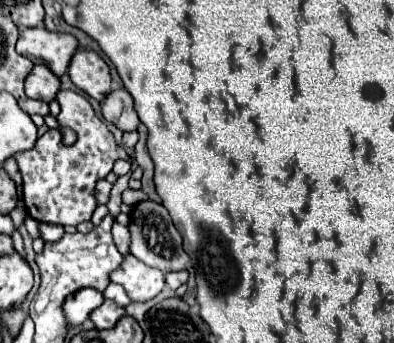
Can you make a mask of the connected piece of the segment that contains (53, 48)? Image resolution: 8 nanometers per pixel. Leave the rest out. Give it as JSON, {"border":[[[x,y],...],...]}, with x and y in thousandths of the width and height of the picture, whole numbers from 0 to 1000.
{"border":[[[109,79],[58,85],[43,120],[43,155],[114,184],[145,224],[170,207],[170,190],[195,149],[195,114],[170,96],[129,96]]]}

